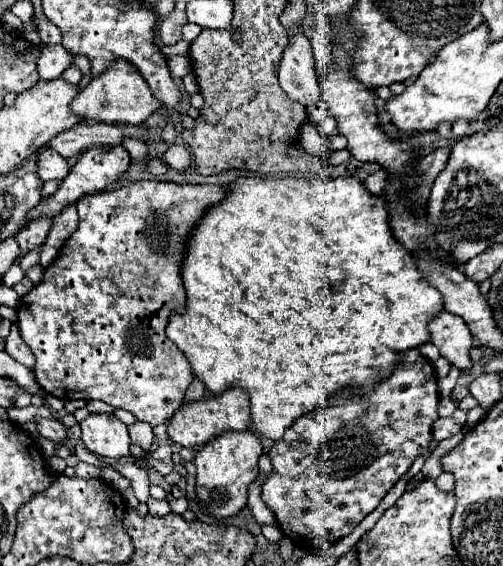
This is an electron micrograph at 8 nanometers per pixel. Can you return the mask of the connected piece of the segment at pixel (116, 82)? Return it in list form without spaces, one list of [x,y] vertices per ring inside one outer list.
[[[127,61],[113,63],[103,75],[91,79],[91,83],[71,101],[71,111],[79,115],[85,123],[91,119],[95,123],[131,123],[141,125],[147,117],[159,109],[159,101],[151,95],[149,85],[143,81],[139,71]]]

